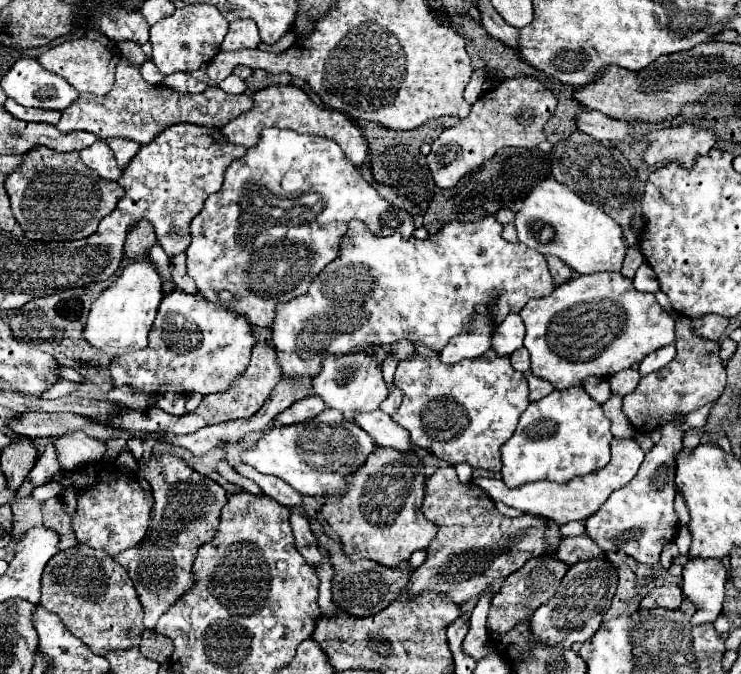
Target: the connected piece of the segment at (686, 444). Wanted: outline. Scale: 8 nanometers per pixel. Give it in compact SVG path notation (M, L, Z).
M695 427L693 431L689 431L689 435L685 435L683 439L683 449L691 451L701 443L701 435L703 435L703 427Z

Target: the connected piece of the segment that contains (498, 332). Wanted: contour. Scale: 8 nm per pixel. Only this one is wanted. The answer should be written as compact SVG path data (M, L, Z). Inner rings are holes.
M507 315L505 321L495 329L493 335L493 349L499 355L513 353L523 347L523 337L525 337L525 325L519 315Z

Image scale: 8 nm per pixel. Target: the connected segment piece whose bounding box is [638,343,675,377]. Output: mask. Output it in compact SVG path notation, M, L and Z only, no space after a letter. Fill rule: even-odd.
M675 343L665 345L663 349L657 349L655 353L649 353L641 361L641 367L638 369L641 377L649 375L649 373L653 373L653 371L657 371L661 367L665 367L669 361L673 361L673 357L675 357Z

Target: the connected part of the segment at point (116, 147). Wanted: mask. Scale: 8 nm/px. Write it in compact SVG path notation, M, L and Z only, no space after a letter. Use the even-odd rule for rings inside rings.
M115 137L115 139L105 139L107 143L109 143L109 147L113 149L113 153L115 153L115 159L117 159L117 163L119 163L119 167L123 169L133 157L135 157L135 153L139 151L139 143L135 143L135 141L127 141L127 139L119 139L119 137Z

